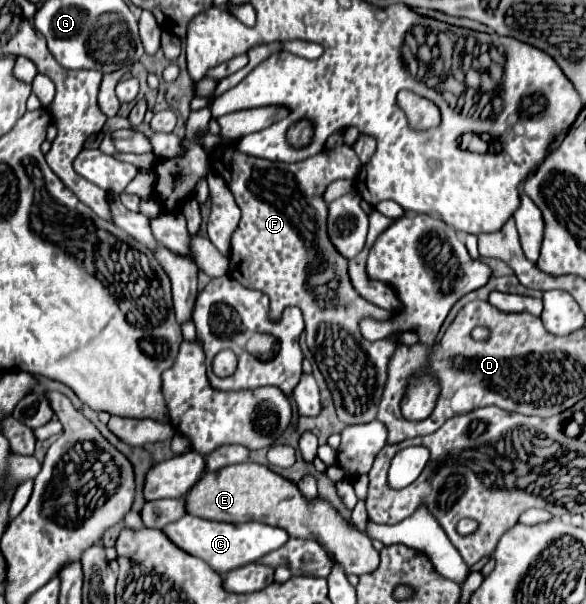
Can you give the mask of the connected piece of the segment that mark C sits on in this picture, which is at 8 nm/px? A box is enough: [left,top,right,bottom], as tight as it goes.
[163,515,289,575]

